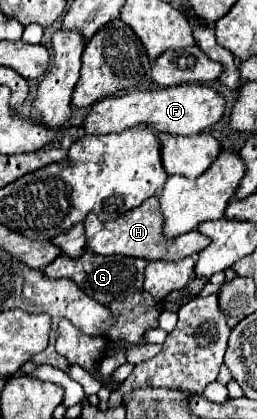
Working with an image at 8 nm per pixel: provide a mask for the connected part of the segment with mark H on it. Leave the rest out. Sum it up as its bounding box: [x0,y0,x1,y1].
[83,197,207,261]

